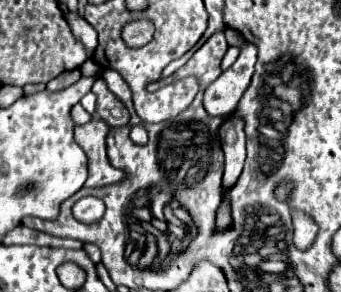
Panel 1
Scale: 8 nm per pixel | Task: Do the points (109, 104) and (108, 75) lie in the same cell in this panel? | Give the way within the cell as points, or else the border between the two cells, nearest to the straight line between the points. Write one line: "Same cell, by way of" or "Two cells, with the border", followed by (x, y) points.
Two cells, with the border (101, 77), (107, 82), (108, 88), (128, 107), (131, 116), (129, 125)

